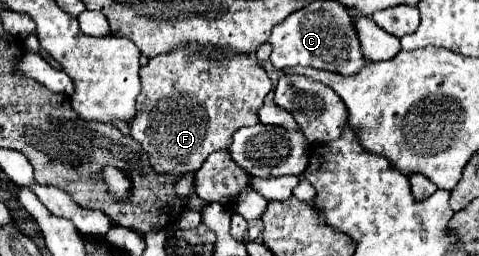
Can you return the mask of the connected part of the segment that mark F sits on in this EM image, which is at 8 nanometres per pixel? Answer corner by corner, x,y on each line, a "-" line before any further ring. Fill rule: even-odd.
179,47
169,55
157,55
141,67
141,93
137,97
137,117
131,129
131,137
145,149
149,163
159,175
185,175
195,173
209,153
227,149
237,129
259,123
259,109
265,95
271,91
271,79
255,57
237,55
227,61
201,55
197,47

